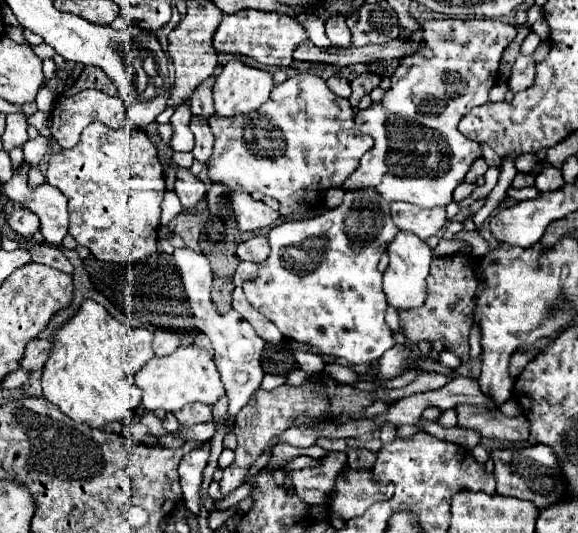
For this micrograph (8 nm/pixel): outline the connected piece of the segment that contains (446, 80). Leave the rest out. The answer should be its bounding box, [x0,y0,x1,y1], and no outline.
[342,18,516,208]

